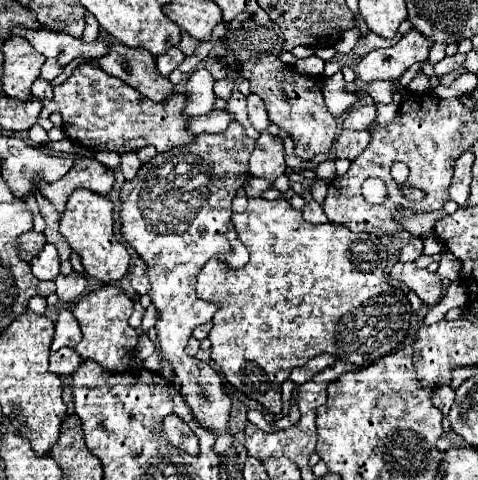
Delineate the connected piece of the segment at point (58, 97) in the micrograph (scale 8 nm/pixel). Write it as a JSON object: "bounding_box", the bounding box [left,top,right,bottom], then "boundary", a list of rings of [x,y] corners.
{"bounding_box":[40,64,194,152],"boundary":[[[80,64],[80,68],[76,68],[64,84],[53,87],[52,100],[41,99],[40,102],[43,105],[42,117],[60,114],[66,136],[74,142],[82,142],[94,152],[138,152],[148,144],[152,144],[158,152],[166,152],[194,140],[194,134],[186,130],[188,118],[182,116],[182,104],[186,104],[184,94],[172,94],[164,102],[152,102],[122,80],[112,78],[90,64]]]}

